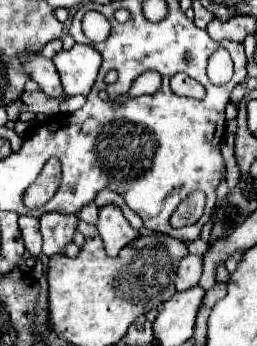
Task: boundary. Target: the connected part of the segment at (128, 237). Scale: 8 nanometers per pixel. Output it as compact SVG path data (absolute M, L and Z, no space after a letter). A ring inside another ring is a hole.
M106 204L98 210L98 222L96 228L104 240L104 248L108 256L118 256L118 252L138 238L138 230L134 230L128 220L122 216L122 210L116 204Z

